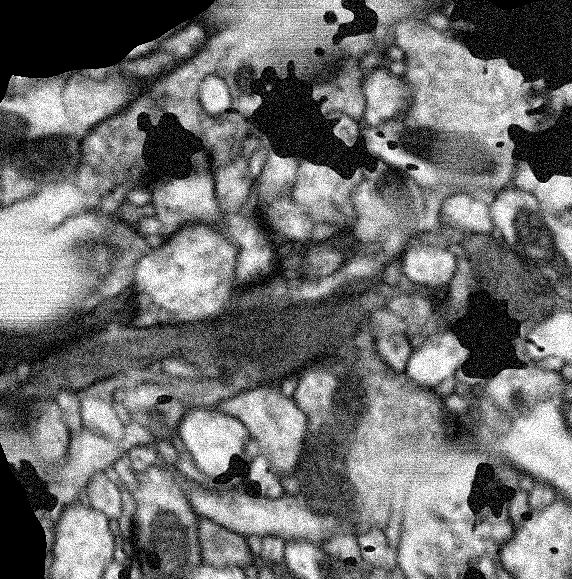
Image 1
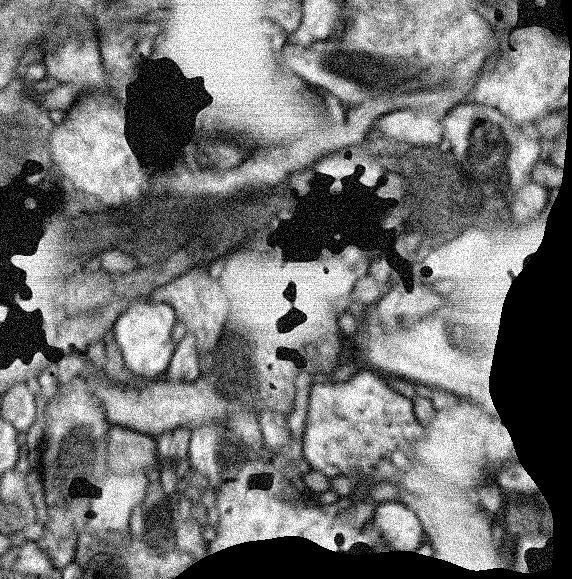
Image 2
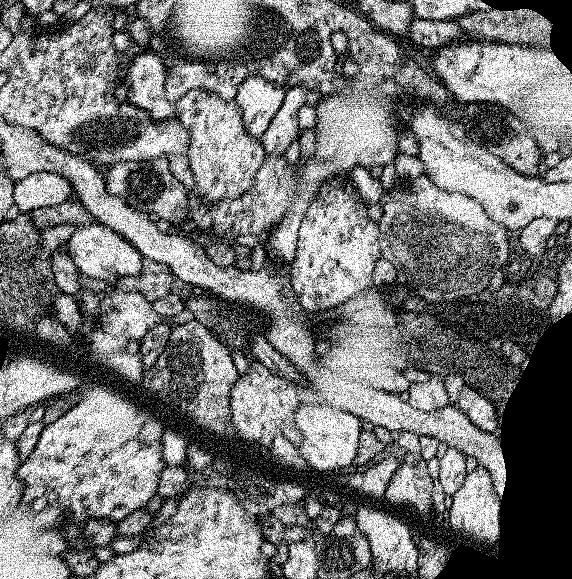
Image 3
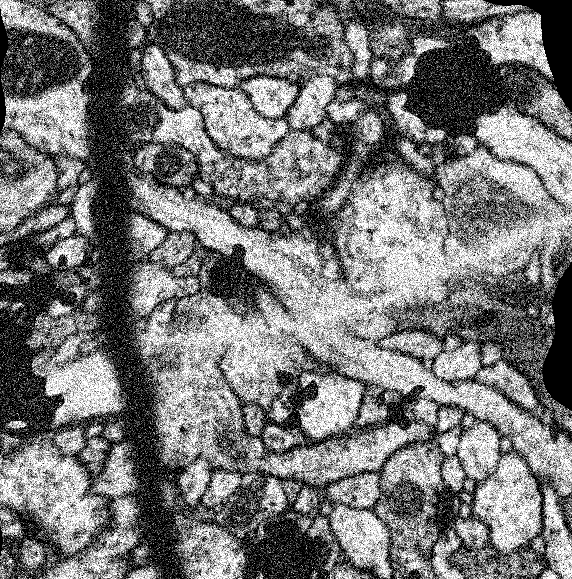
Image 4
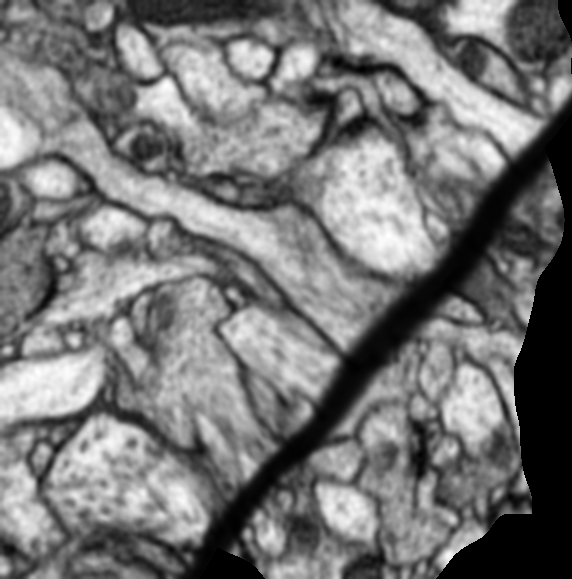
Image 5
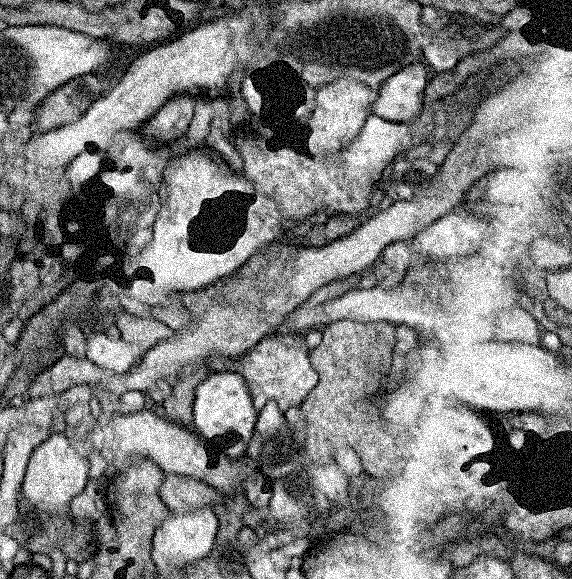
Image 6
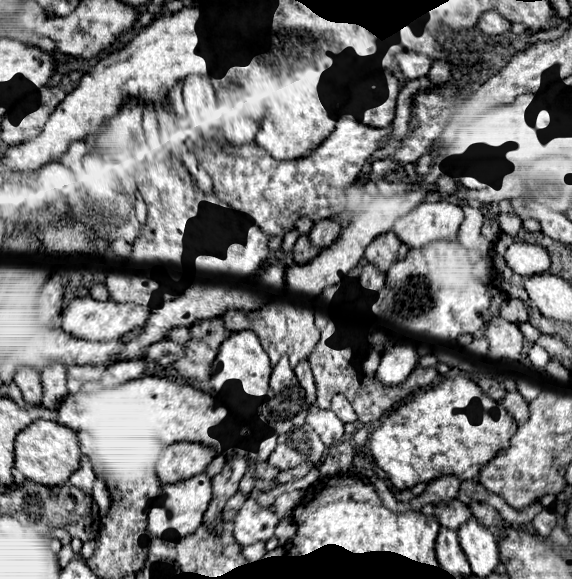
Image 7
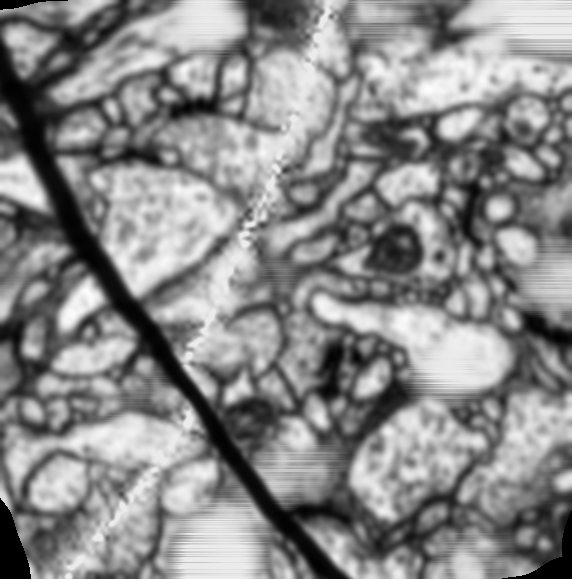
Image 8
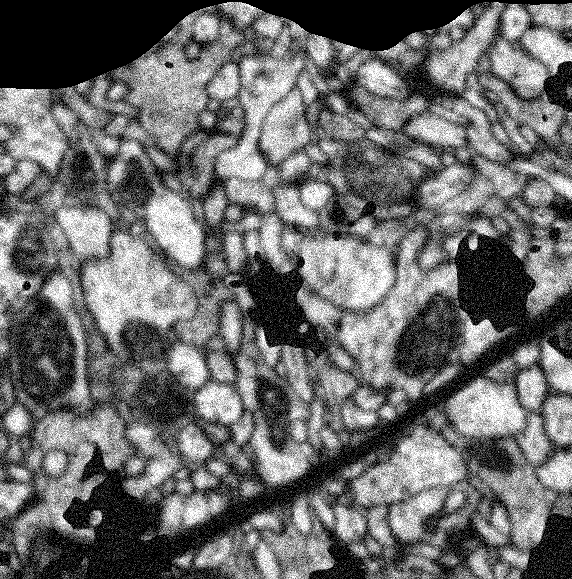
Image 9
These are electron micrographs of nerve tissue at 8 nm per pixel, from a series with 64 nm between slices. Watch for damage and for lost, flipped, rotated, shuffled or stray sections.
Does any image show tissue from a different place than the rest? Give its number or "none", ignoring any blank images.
9

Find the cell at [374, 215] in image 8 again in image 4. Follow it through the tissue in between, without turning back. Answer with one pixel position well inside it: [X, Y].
[175, 250]

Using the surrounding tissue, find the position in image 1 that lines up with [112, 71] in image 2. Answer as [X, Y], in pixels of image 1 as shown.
[226, 196]

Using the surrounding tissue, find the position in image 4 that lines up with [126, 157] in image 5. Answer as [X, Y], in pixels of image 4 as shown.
[146, 170]

